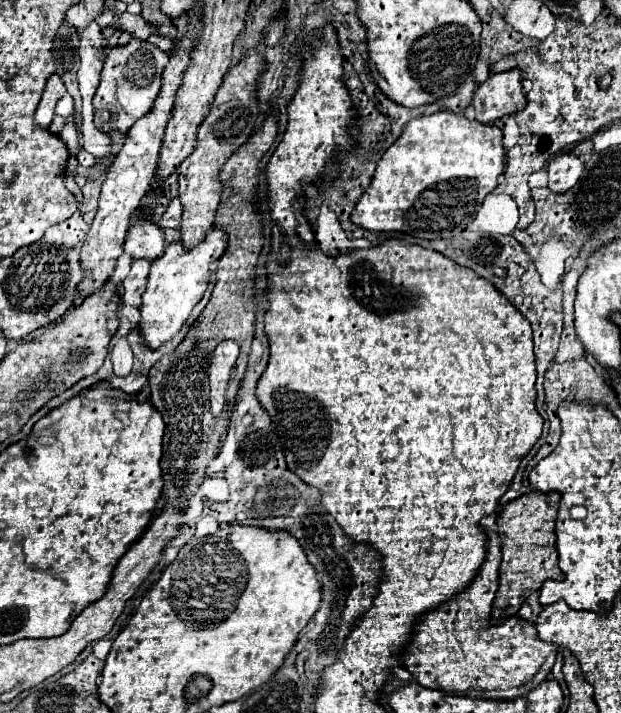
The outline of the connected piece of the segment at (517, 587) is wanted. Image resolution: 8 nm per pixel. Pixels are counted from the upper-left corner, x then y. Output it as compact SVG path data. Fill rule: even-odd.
M532 490L502 506L498 518L498 536L502 538L502 564L500 564L500 588L492 604L494 624L502 624L506 618L514 616L526 602L526 598L542 588L544 580L564 578L564 572L558 568L556 532L554 532L558 504L560 504L558 492Z

